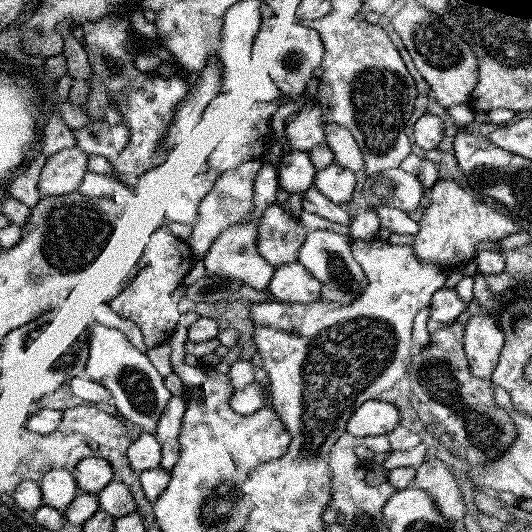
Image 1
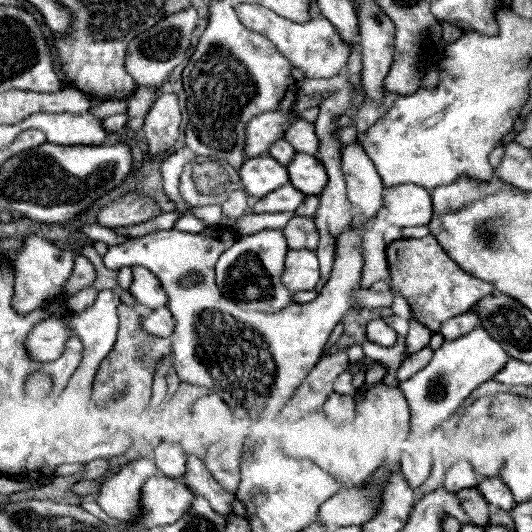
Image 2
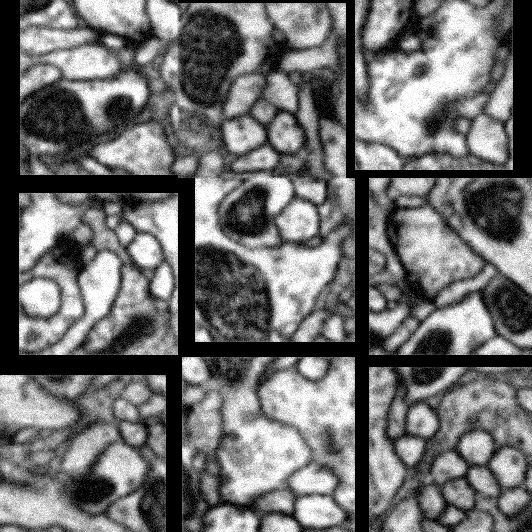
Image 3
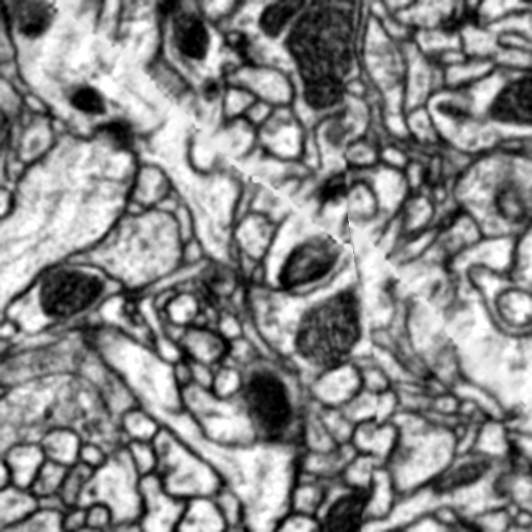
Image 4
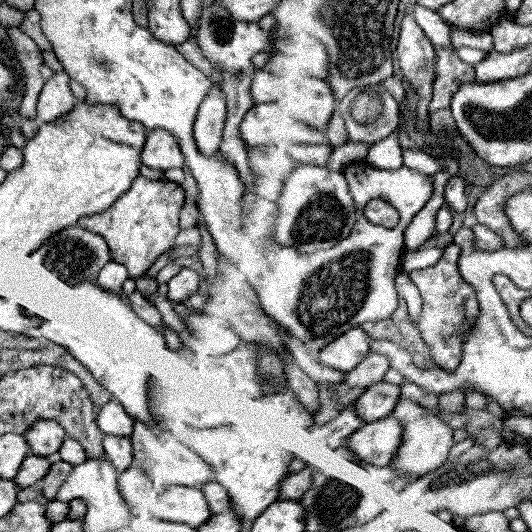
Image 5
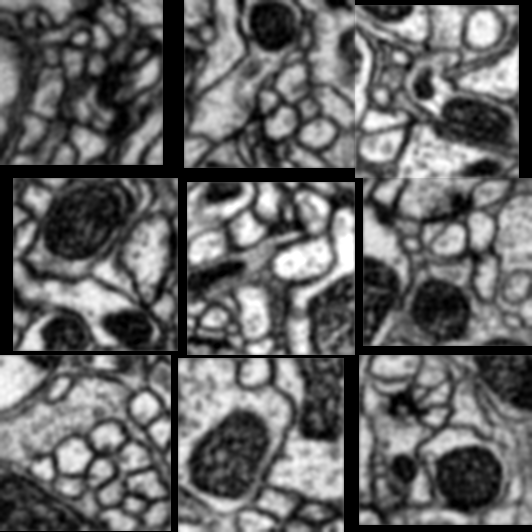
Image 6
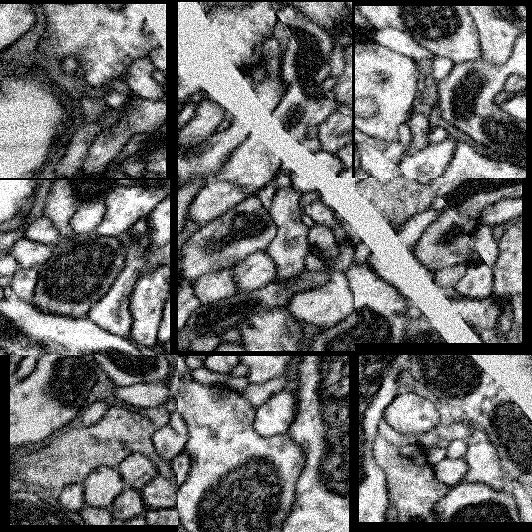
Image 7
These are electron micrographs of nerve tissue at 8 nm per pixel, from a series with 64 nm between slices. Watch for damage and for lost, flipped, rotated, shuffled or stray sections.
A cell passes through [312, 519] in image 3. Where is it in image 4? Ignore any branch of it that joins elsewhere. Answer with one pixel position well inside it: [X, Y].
[203, 520]

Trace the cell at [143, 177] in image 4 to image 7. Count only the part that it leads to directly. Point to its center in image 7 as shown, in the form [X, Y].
[217, 197]

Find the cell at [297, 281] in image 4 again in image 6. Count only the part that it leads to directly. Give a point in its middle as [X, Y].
[314, 210]

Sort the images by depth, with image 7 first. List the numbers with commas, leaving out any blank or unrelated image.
7, 6, 1, 3, 2, 5, 4

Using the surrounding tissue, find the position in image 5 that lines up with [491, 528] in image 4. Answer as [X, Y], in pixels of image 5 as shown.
[481, 530]

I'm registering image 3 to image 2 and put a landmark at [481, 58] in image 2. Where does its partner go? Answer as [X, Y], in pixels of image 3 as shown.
[464, 25]

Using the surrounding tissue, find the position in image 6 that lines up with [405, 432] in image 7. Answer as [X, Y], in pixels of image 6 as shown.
[392, 377]

